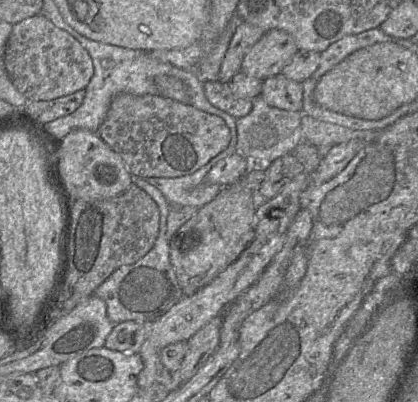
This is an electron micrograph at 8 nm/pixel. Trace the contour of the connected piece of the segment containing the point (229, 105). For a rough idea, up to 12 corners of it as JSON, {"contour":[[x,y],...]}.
{"contour":[[204,83],[213,106],[236,119],[252,110],[252,100],[234,95],[229,83]]}

